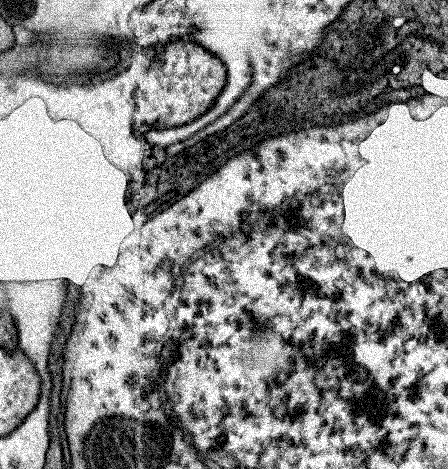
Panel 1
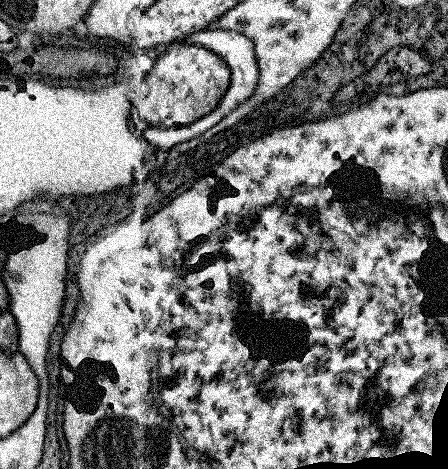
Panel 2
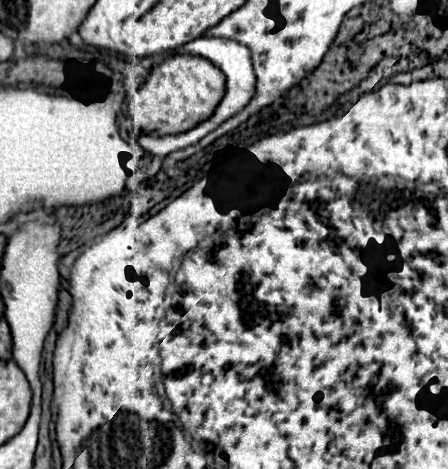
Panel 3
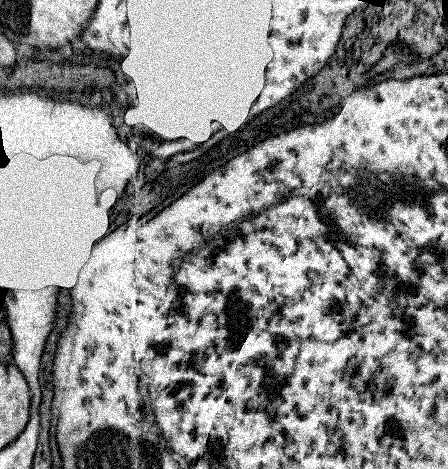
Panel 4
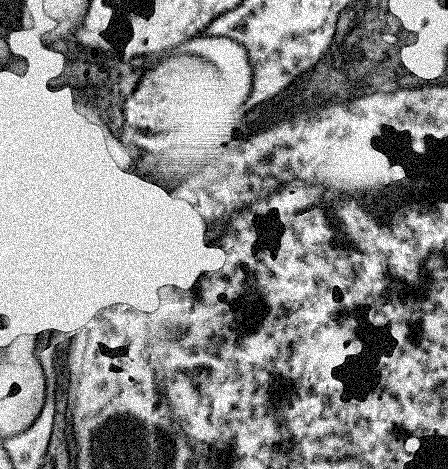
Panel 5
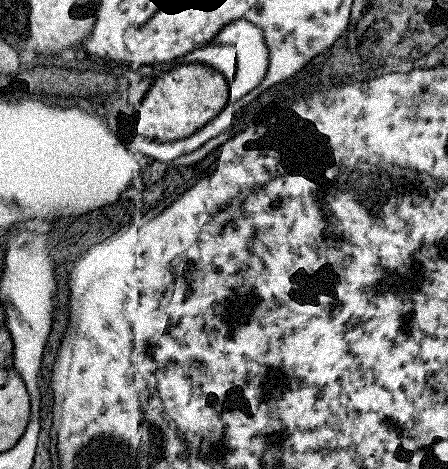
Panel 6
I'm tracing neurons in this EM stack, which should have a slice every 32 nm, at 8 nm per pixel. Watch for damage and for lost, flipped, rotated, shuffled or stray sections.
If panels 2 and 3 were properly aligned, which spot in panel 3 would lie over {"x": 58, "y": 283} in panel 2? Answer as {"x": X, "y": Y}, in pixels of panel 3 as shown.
{"x": 52, "y": 291}

